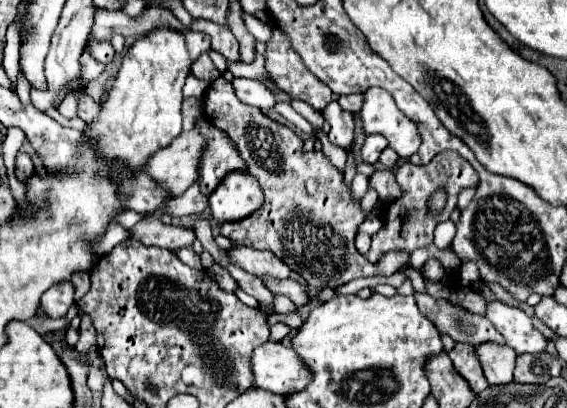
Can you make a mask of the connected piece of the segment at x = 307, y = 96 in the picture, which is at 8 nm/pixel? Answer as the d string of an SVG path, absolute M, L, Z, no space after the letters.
M274 30L266 46L266 70L272 80L292 98L300 98L322 112L330 104L332 92L302 64L300 56L290 48L290 42L286 42L286 36Z

